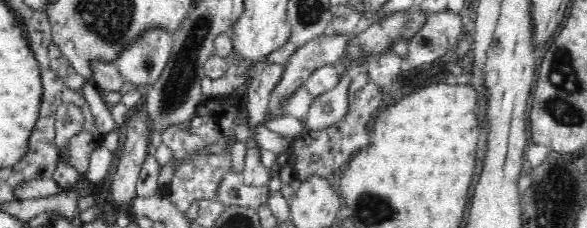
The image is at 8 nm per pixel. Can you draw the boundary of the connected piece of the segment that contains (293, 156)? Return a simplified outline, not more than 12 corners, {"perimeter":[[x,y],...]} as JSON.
{"perimeter":[[367,72],[348,84],[348,109],[331,127],[293,138],[296,180],[337,176],[363,148],[381,89]]}

